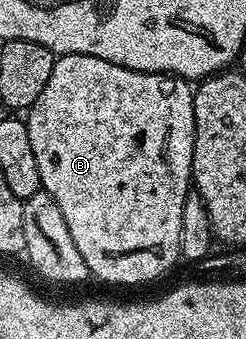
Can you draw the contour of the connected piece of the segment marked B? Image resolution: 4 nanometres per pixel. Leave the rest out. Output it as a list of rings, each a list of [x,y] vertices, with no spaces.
[[[66,53],[57,56],[54,71],[50,71],[50,80],[46,82],[46,87],[42,87],[42,95],[38,95],[31,109],[27,110],[30,148],[34,150],[34,160],[38,162],[40,188],[52,196],[54,203],[58,203],[62,215],[66,218],[66,227],[70,227],[74,247],[78,247],[78,255],[82,255],[93,278],[109,281],[112,285],[140,285],[143,281],[152,281],[155,277],[162,276],[178,261],[182,207],[192,185],[192,156],[196,138],[193,92],[193,86],[189,82],[182,77],[174,77],[171,73],[139,73],[133,69],[118,67],[114,63],[106,63],[106,59],[98,59],[94,55]]]

